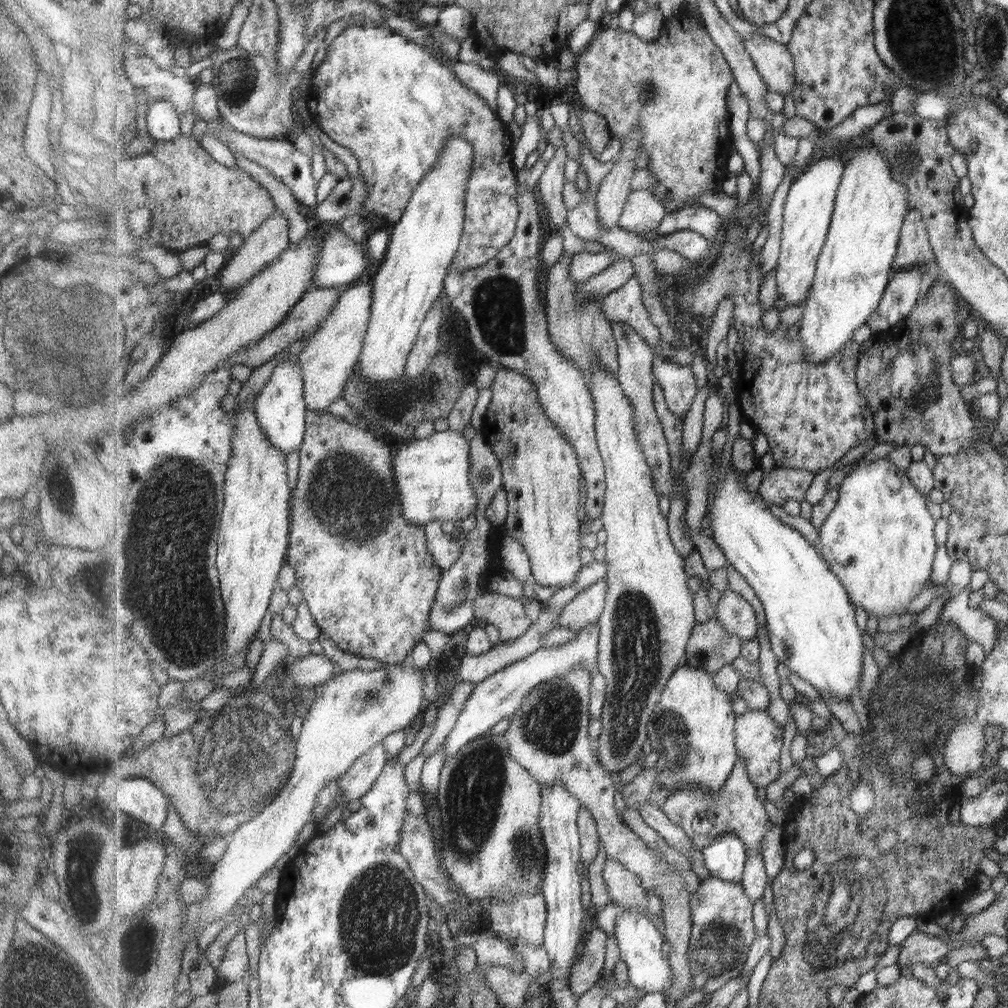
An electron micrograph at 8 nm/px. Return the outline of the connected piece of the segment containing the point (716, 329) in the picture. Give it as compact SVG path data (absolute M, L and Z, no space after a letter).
M723 298L717 306L715 315L713 316L710 328L708 330L708 337L706 349L703 354L709 365L711 376L713 375L712 369L717 363L717 348L723 338L728 337L730 328L730 320L733 317L733 300L731 298Z

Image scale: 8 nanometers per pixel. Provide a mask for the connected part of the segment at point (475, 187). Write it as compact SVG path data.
M351 24L347 30L343 30L341 34L334 37L331 46L327 47L322 64L316 69L315 74L312 78L312 84L308 88L308 92L305 96L307 100L309 111L311 111L311 118L319 128L324 131L331 140L339 144L341 147L345 147L351 151L352 155L359 162L359 171L363 172L365 180L367 180L367 190L369 195L367 199L363 201L363 209L361 209L361 218L369 216L369 214L377 214L378 217L385 218L389 222L397 223L401 220L404 215L406 208L408 207L409 201L413 197L415 188L420 186L423 182L424 176L427 176L433 166L436 166L439 159L442 158L442 153L448 148L447 140L455 134L459 138L465 138L471 142L474 149L473 159L473 173L471 173L471 179L469 179L469 188L465 193L465 226L464 235L461 239L460 250L456 254L456 258L453 259L452 268L457 270L473 270L487 264L489 261L496 261L497 256L501 254L503 248L507 246L516 235L517 220L519 220L519 214L521 209L519 203L517 203L517 166L513 165L513 139L511 139L511 133L509 133L508 124L503 122L499 118L497 109L491 108L491 105L477 94L477 92L471 91L465 83L457 79L455 71L445 65L445 62L436 56L433 51L427 50L424 46L411 42L407 37L402 34L395 33L388 26L373 26L372 24Z

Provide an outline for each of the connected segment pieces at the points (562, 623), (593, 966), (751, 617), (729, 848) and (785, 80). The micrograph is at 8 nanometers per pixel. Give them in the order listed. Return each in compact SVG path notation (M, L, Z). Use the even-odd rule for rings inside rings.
M606 579L579 591L560 614L556 623L558 627L580 632L591 624L597 625L607 604L607 591L609 591L609 584Z
M597 926L585 942L585 951L579 953L579 959L572 968L571 989L582 995L591 990L601 980L606 964L607 939L609 934Z
M726 589L716 606L716 618L727 632L740 637L743 642L757 638L760 626L757 614L741 594Z
M728 833L720 836L701 852L710 875L729 883L741 884L748 862L748 849L737 835Z
M753 32L751 37L743 38L743 44L755 61L763 81L769 85L769 90L783 96L792 94L797 85L797 74L788 46L763 32Z

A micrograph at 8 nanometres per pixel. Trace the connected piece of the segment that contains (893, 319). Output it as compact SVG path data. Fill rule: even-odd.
M925 270L894 272L881 299L879 308L867 322L872 331L889 331L904 321L927 291L928 277Z

